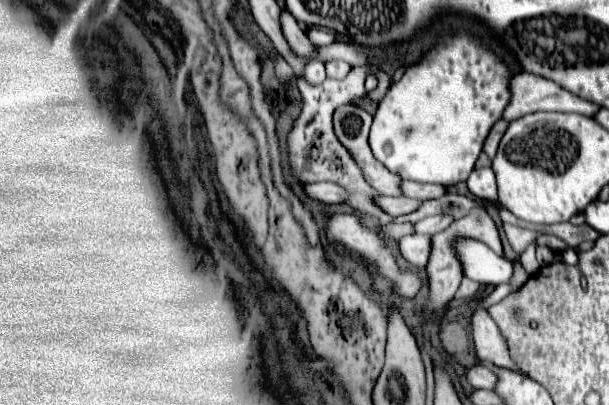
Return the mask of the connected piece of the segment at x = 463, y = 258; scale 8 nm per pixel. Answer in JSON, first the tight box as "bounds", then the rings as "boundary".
{"bounds":[453,238,513,286],"boundary":[[[455,238],[453,248],[461,262],[463,276],[479,284],[497,286],[507,282],[513,274],[513,264],[503,256],[497,256],[487,244],[473,238]]]}

